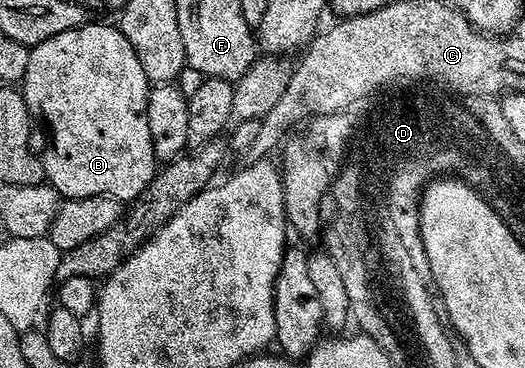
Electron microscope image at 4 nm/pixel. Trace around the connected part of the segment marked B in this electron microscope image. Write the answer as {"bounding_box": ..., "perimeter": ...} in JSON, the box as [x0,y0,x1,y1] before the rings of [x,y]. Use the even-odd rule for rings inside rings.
{"bounding_box":[21,22,157,202],"perimeter":[[[88,22],[82,24],[80,28],[65,30],[65,34],[53,34],[53,38],[45,38],[45,42],[34,45],[28,54],[28,68],[21,81],[21,91],[27,107],[31,109],[32,113],[37,114],[38,119],[40,116],[47,123],[48,130],[51,131],[51,149],[48,150],[47,156],[45,155],[45,180],[47,184],[56,189],[60,197],[76,200],[90,196],[111,196],[120,202],[130,202],[136,200],[146,190],[157,171],[157,159],[153,142],[150,140],[149,122],[146,118],[149,81],[145,70],[141,70],[141,62],[133,46],[129,46],[129,38],[125,38],[125,34],[120,32],[114,23]]]}

